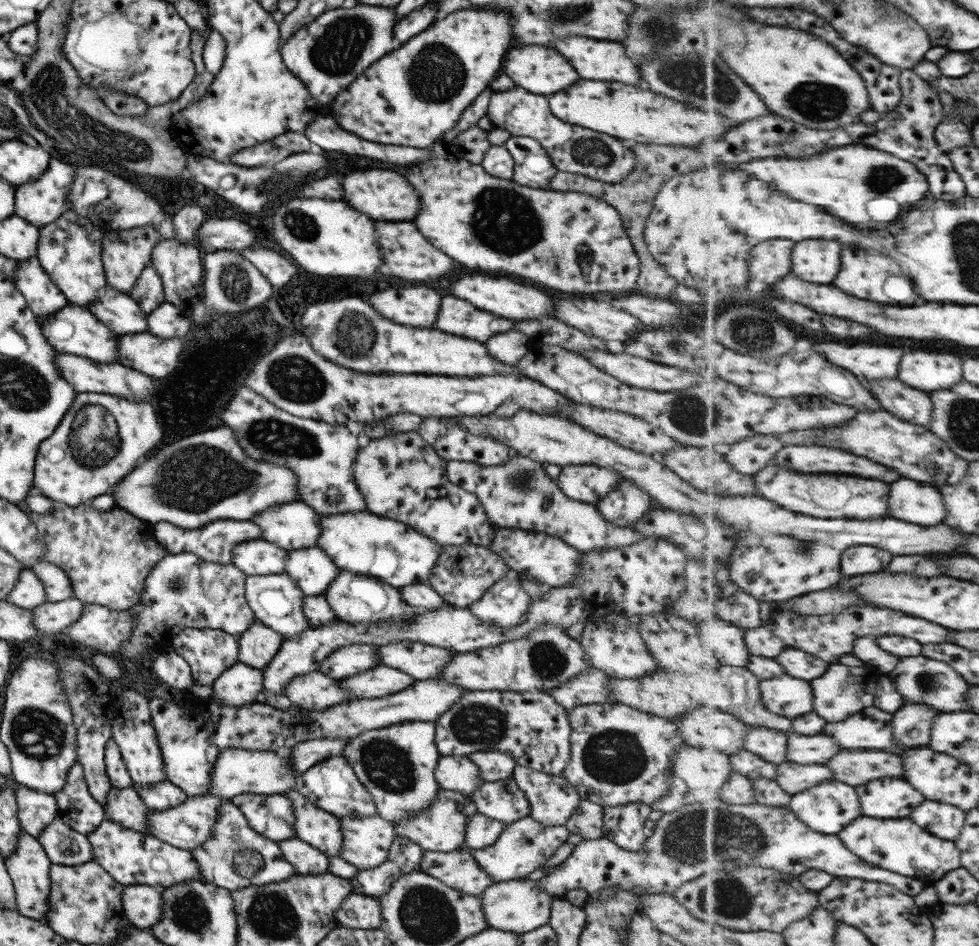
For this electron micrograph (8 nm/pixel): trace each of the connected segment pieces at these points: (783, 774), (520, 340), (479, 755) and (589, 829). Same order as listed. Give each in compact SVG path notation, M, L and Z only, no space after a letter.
M787 761L785 764L779 765L779 776L776 782L789 793L789 795L797 795L809 788L815 788L817 784L831 780L835 774L827 768L819 764L796 764Z
M511 329L499 334L490 336L483 344L487 348L487 354L506 365L515 365L519 359L523 358L525 350L526 336L521 331Z
M472 752L467 759L477 767L482 783L503 780L512 775L516 766L513 757L505 752Z
M580 800L579 806L571 812L564 826L570 834L579 835L583 840L596 840L603 837L601 824L602 807Z

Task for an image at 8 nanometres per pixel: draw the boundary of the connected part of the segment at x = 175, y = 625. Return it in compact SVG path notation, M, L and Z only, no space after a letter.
M188 552L166 554L145 577L138 601L128 608L134 616L128 641L119 646L121 656L137 658L146 650L168 646L173 633L182 628L222 630L237 640L253 622L254 614L244 597L246 574L231 564L213 564Z

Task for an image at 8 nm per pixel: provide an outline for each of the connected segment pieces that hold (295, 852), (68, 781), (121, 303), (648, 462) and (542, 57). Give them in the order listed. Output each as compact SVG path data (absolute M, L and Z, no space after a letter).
M295 838L277 842L282 857L294 868L296 874L324 873L328 867L327 855L310 844Z
M75 761L65 776L65 784L53 794L56 816L77 834L93 832L103 821L101 806L91 798L83 779L82 767Z
M111 286L99 290L97 298L86 310L115 335L146 331L147 318L139 306L128 295L113 290Z
M519 409L509 418L497 418L492 416L457 416L449 417L449 421L455 421L459 427L463 427L470 434L484 434L494 440L500 440L508 446L512 453L521 455L531 460L540 462L543 465L554 464L559 468L567 465L591 464L599 468L608 468L616 472L621 478L630 480L642 491L645 491L651 500L655 500L659 506L665 509L678 511L679 513L694 515L703 521L721 520L725 524L730 524L738 532L738 544L736 549L729 556L730 578L743 591L763 602L780 604L788 602L797 596L803 596L807 592L815 590L827 590L841 582L841 554L843 550L857 546L857 544L869 544L877 548L891 550L893 554L929 554L933 552L953 552L957 546L961 546L963 536L961 532L947 528L945 524L925 528L917 526L911 522L903 520L843 520L843 518L813 518L813 516L803 516L797 512L781 508L772 500L767 500L761 495L745 496L725 496L717 493L704 493L690 486L681 480L674 472L665 468L658 459L651 455L640 453L629 448L625 448L604 436L597 436L589 429L585 429L576 423L561 419L560 417L539 414L525 409Z
M521 46L515 50L509 50L505 54L503 60L503 72L521 88L525 88L527 92L533 94L553 94L559 92L561 88L567 88L569 84L573 84L579 76L575 74L575 70L567 64L567 60L563 60L555 50L551 48L541 48L541 46Z

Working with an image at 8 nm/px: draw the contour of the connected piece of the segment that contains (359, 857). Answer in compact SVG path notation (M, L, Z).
M377 813L365 816L365 818L341 818L341 846L338 856L355 868L365 870L376 868L388 856L387 851L396 837L393 825L379 818Z

